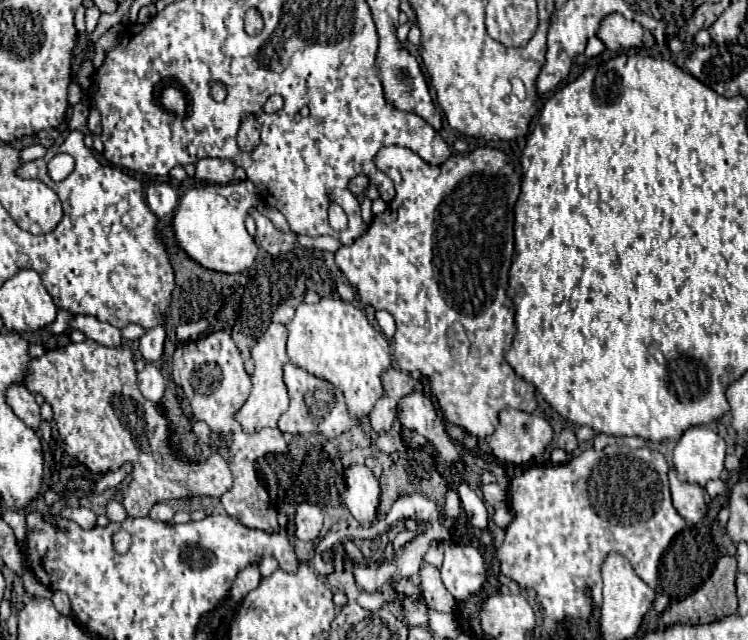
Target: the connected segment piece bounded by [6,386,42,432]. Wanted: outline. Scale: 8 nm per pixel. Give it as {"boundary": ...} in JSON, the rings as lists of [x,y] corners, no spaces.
{"boundary":[[[10,386],[6,392],[6,400],[10,404],[10,408],[14,410],[14,414],[26,422],[30,428],[34,428],[36,432],[40,432],[40,406],[34,400],[34,394],[28,392],[26,386]]]}

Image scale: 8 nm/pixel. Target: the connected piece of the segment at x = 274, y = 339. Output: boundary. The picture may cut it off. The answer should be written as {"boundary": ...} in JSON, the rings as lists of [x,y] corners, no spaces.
{"boundary":[[[270,324],[266,334],[258,340],[258,344],[252,348],[252,360],[254,360],[254,374],[252,374],[252,392],[244,406],[236,412],[236,422],[240,422],[244,432],[256,432],[262,428],[276,428],[278,418],[288,410],[288,390],[284,386],[282,378],[282,366],[288,362],[286,356],[286,336],[288,330],[284,324]]]}

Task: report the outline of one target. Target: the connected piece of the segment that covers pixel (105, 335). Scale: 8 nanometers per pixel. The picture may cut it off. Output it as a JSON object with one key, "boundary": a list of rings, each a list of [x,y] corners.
{"boundary":[[[76,316],[72,320],[72,326],[76,330],[82,330],[86,334],[86,338],[102,344],[102,346],[120,346],[122,344],[122,336],[120,336],[120,328],[108,324],[108,322],[100,322],[98,318],[92,316]]]}

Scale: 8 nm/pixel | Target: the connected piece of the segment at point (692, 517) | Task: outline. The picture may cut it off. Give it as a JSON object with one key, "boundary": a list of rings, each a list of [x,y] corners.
{"boundary":[[[670,468],[668,472],[670,480],[670,492],[672,492],[672,504],[676,512],[686,520],[688,526],[696,526],[706,516],[706,500],[704,500],[704,488],[698,484],[680,482],[676,476],[676,470]]]}

